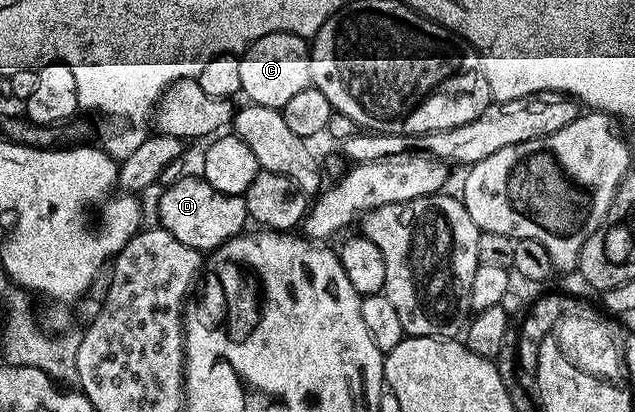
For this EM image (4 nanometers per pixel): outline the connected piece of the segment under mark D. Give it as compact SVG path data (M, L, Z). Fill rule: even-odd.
M182 176L178 182L165 186L158 201L158 217L161 228L167 229L180 243L199 251L221 250L232 238L247 228L246 198L216 191L205 177Z

